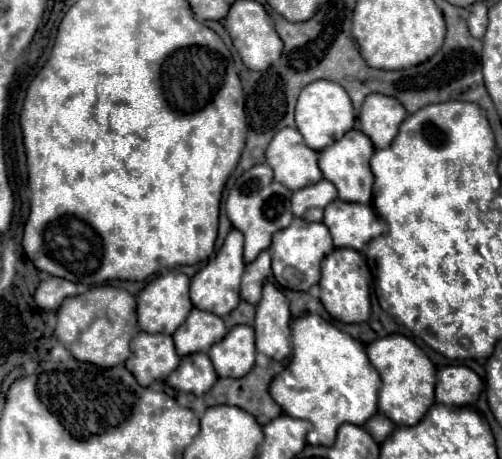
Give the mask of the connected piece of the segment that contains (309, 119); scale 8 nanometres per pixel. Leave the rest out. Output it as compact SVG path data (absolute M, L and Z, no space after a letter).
M316 80L300 92L298 104L296 104L296 128L304 136L304 142L312 150L324 150L328 144L340 140L344 132L354 128L354 108L346 94L346 90L330 80Z

